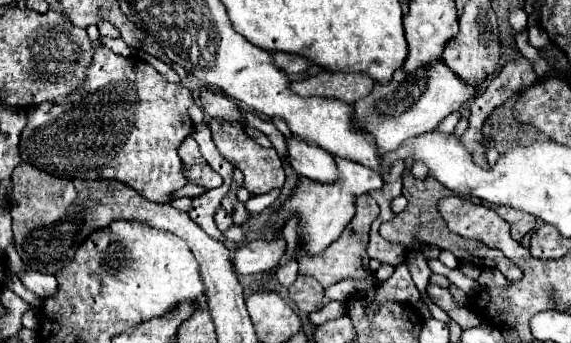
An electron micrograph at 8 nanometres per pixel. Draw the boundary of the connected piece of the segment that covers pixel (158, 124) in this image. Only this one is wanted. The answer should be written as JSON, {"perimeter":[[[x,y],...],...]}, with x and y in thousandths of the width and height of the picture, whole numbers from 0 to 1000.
{"perimeter":[[[177,131],[166,143],[152,230],[128,277],[110,294],[79,294],[47,329],[47,364],[40,370],[33,411],[33,452],[44,475],[96,516],[201,522],[226,539],[261,586],[292,592],[296,563],[327,534],[317,504],[320,481],[310,434],[338,376],[327,335],[331,306],[338,306],[338,277],[317,242],[296,242],[261,184],[247,172],[240,178],[236,166],[212,166]]]}

